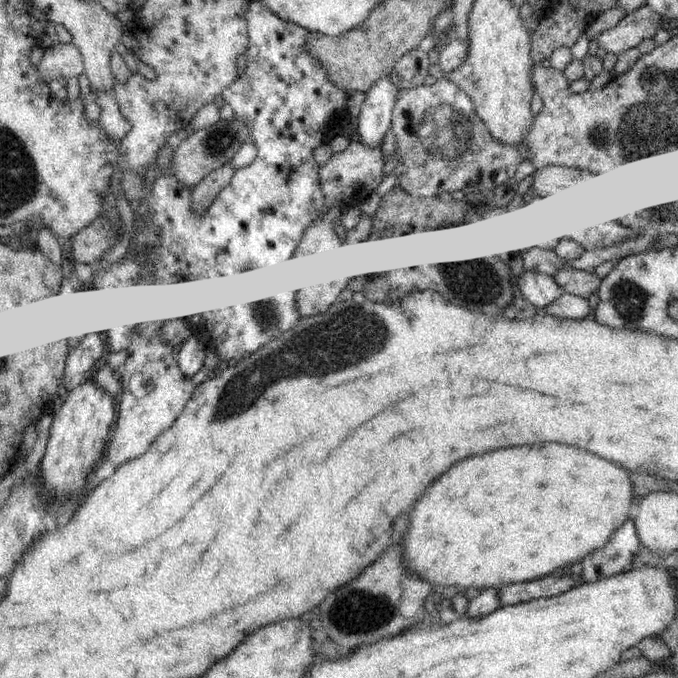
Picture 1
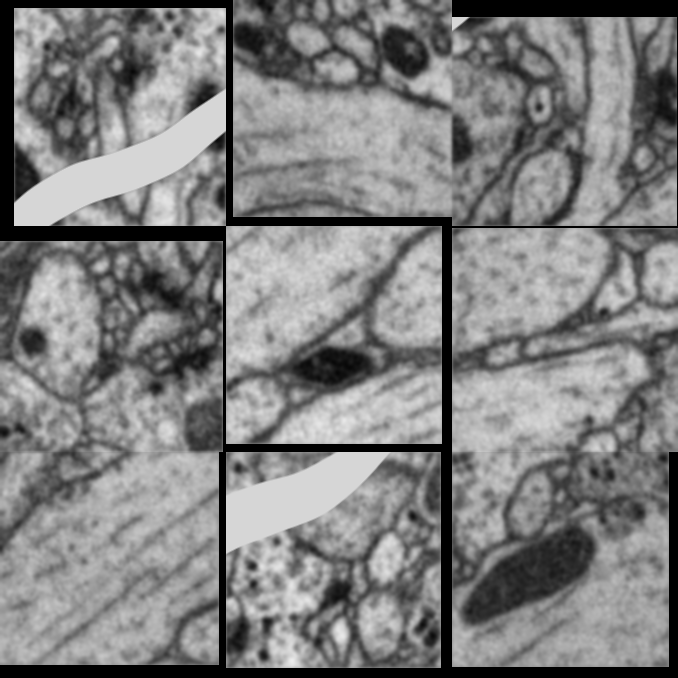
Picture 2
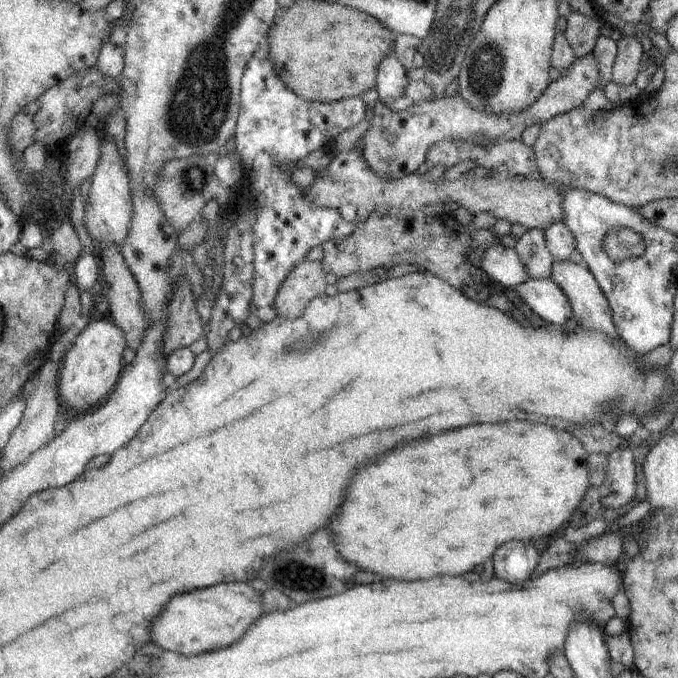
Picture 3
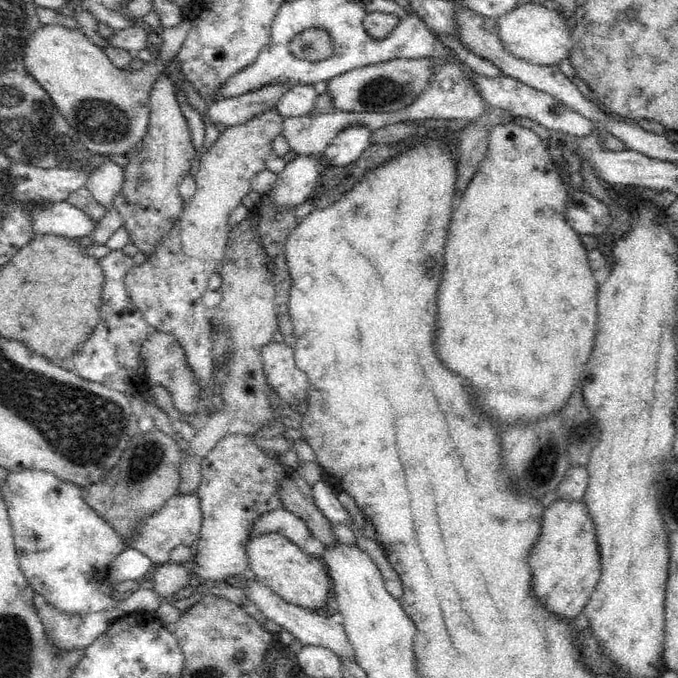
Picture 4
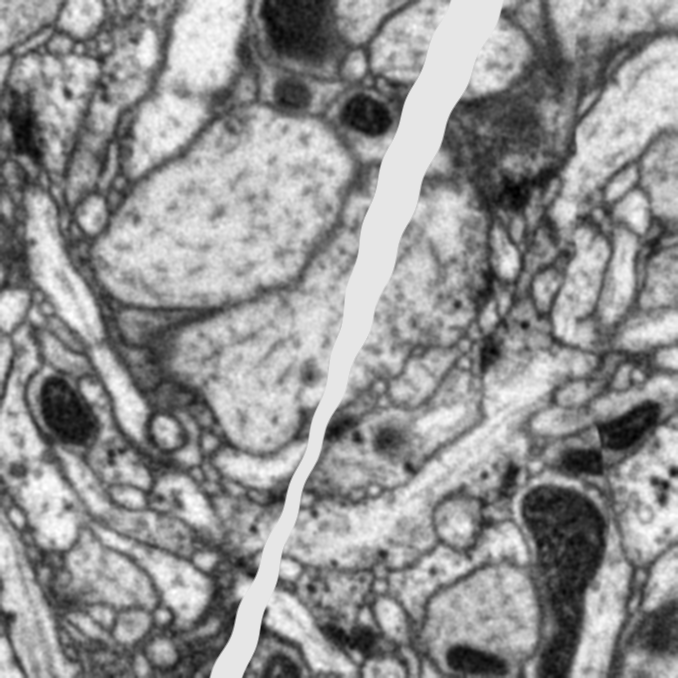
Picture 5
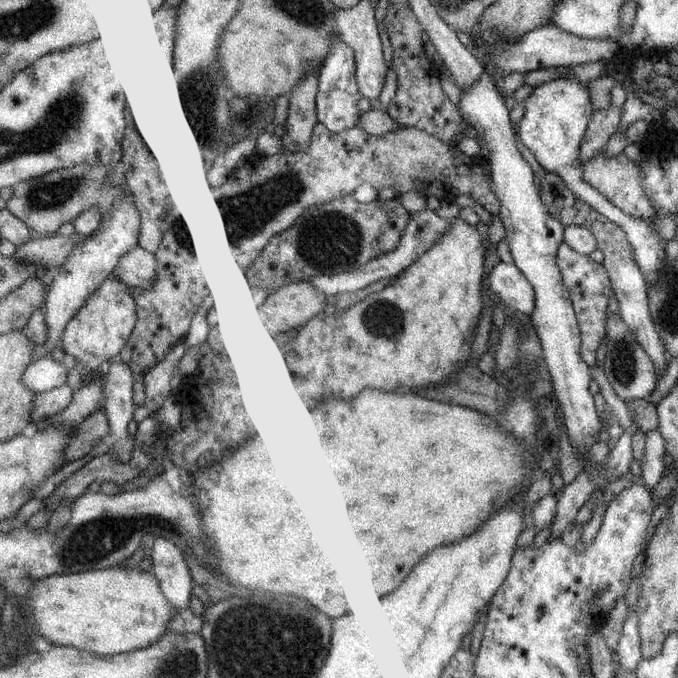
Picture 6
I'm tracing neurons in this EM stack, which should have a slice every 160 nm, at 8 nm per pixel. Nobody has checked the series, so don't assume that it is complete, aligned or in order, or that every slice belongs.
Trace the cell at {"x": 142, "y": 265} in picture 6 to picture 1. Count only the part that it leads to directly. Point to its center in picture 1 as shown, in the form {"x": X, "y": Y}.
{"x": 94, "y": 32}

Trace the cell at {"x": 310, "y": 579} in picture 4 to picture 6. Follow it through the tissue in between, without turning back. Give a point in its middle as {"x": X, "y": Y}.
{"x": 102, "y": 327}

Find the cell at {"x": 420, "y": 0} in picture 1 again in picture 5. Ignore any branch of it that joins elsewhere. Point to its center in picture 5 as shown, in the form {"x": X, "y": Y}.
{"x": 479, "y": 628}

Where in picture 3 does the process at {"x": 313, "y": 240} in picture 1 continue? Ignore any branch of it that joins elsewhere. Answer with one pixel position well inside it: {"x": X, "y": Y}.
{"x": 305, "y": 283}

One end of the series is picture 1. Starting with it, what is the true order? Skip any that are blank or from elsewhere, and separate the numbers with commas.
1, 2, 3, 4, 5, 6

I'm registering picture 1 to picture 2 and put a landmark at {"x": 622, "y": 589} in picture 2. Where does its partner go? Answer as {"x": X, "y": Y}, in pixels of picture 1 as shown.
{"x": 400, "y": 371}

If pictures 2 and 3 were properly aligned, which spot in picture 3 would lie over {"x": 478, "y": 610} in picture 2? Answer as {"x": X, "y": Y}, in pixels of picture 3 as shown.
{"x": 251, "y": 377}

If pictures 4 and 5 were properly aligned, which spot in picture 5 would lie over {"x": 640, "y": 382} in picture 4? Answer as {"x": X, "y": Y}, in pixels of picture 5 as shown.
{"x": 217, "y": 68}

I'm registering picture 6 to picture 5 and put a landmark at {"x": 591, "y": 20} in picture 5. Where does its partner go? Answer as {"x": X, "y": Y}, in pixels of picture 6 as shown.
{"x": 19, "y": 587}

